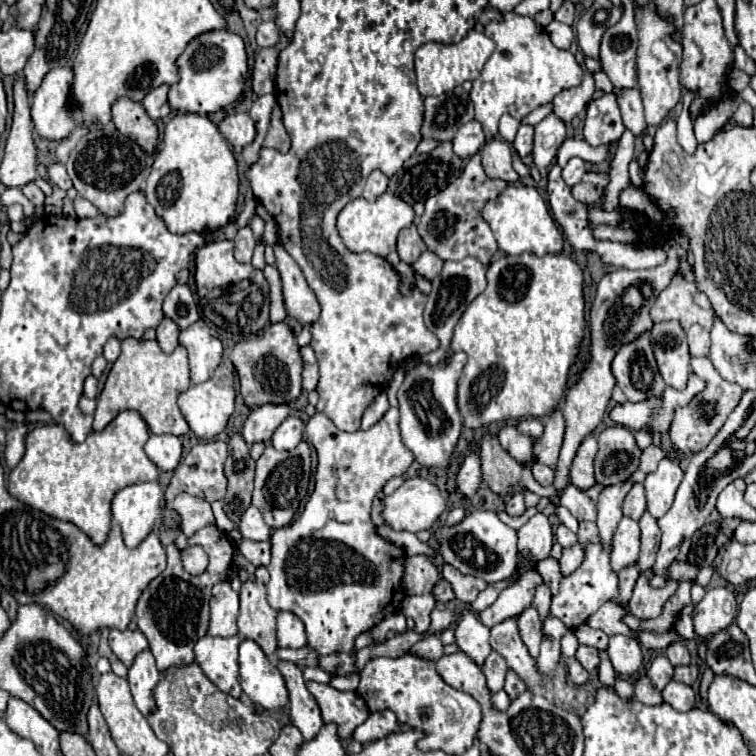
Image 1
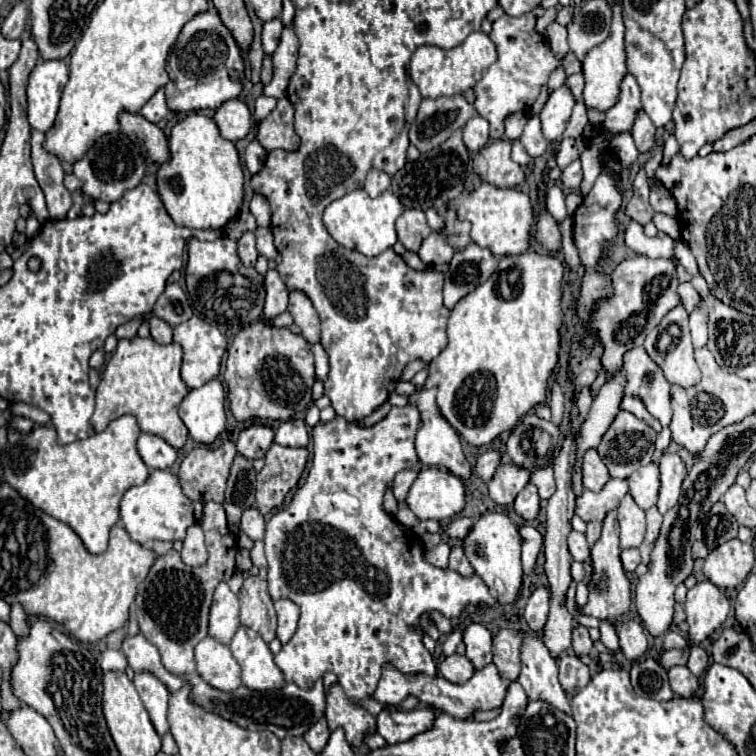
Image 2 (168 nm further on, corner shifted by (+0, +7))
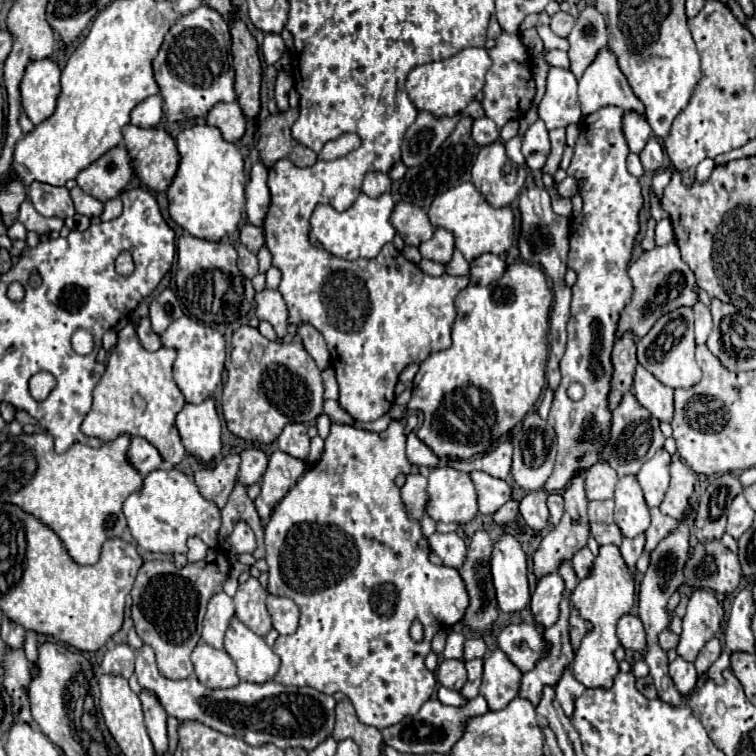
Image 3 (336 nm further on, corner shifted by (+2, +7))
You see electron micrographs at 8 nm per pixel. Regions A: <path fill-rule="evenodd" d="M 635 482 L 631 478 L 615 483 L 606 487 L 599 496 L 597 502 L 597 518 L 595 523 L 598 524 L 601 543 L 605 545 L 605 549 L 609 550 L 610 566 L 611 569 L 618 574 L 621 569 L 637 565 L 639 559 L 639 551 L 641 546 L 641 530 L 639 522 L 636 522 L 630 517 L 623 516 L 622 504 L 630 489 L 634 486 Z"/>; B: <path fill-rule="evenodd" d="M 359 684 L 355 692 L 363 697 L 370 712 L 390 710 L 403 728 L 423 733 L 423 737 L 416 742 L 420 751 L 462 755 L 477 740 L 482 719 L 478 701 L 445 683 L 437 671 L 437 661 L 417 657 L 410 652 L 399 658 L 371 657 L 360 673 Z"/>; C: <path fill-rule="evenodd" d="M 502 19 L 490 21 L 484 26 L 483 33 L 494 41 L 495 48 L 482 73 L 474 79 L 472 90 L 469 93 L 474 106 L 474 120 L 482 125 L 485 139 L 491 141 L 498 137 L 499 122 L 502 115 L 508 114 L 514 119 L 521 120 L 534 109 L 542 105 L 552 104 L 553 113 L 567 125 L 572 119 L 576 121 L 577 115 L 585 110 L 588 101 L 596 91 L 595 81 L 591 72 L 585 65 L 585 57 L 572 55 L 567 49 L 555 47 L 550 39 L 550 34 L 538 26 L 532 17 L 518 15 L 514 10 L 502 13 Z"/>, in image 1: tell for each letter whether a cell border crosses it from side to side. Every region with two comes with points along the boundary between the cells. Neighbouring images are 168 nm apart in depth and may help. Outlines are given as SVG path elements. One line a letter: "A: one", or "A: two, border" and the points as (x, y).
A: two, border (623, 516), (618, 521), (610, 538), (610, 550)
B: one
C: two, border (577, 57), (576, 61), (582, 70), (582, 80), (576, 86), (564, 88), (551, 103)

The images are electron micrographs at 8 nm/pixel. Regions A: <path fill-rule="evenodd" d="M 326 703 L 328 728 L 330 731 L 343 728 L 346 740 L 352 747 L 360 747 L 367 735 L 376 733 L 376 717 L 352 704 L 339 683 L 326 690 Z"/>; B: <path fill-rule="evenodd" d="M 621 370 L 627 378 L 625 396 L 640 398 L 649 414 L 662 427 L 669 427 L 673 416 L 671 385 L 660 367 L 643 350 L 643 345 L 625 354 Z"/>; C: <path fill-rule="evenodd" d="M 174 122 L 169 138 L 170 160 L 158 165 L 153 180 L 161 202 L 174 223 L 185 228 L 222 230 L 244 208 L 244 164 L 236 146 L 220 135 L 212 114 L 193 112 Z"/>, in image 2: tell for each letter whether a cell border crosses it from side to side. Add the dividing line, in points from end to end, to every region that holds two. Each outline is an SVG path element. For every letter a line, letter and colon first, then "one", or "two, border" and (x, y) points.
A: one
B: one
C: one

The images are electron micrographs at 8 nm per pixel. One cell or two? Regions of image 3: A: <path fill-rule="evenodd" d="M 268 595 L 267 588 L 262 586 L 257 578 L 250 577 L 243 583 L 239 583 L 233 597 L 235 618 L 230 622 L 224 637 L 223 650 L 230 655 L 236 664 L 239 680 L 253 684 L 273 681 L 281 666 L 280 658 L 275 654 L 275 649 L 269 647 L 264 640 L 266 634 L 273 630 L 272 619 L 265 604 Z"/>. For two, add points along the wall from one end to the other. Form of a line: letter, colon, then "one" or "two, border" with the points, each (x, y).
A: two, border (235, 617), (249, 627), (263, 637)

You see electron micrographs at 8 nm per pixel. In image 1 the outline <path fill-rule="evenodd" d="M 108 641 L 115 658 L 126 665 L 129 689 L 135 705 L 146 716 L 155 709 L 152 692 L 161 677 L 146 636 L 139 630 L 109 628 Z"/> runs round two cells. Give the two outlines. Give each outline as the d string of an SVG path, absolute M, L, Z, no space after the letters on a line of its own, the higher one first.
M109 628L108 641L115 658L122 661L126 668L132 665L137 653L149 648L146 636L139 630L132 631L126 628L125 631L121 631L121 629Z
M149 648L134 656L134 662L127 668L127 680L136 707L146 716L155 709L152 692L160 681L161 671L157 669L154 655Z

